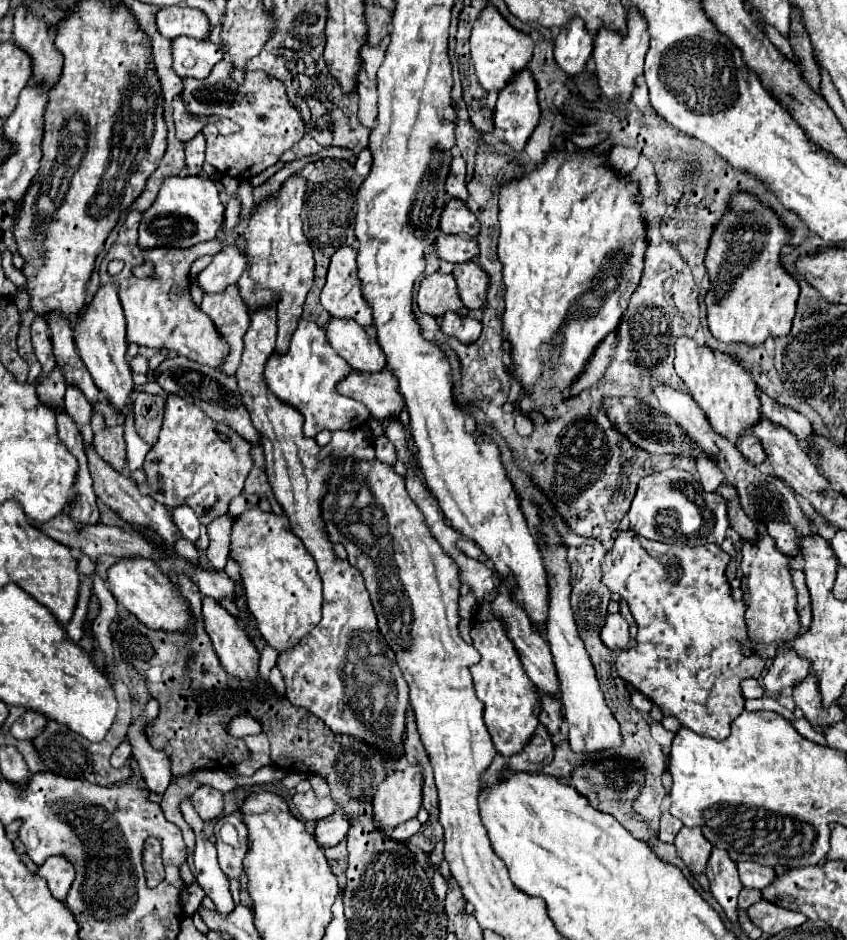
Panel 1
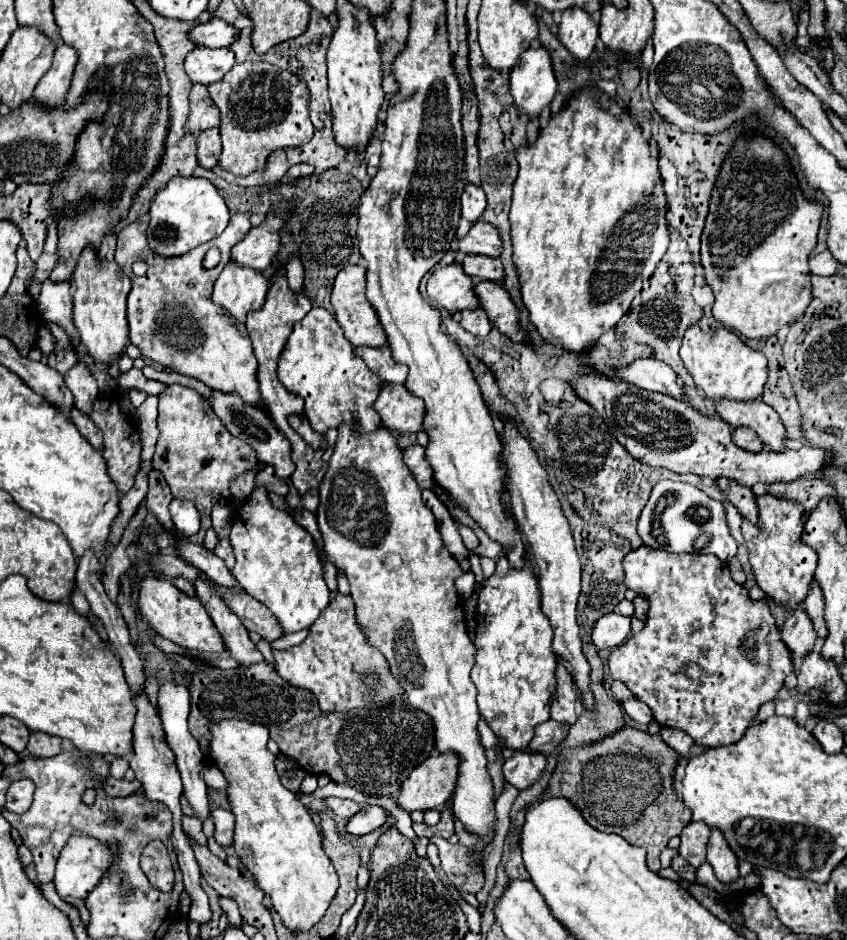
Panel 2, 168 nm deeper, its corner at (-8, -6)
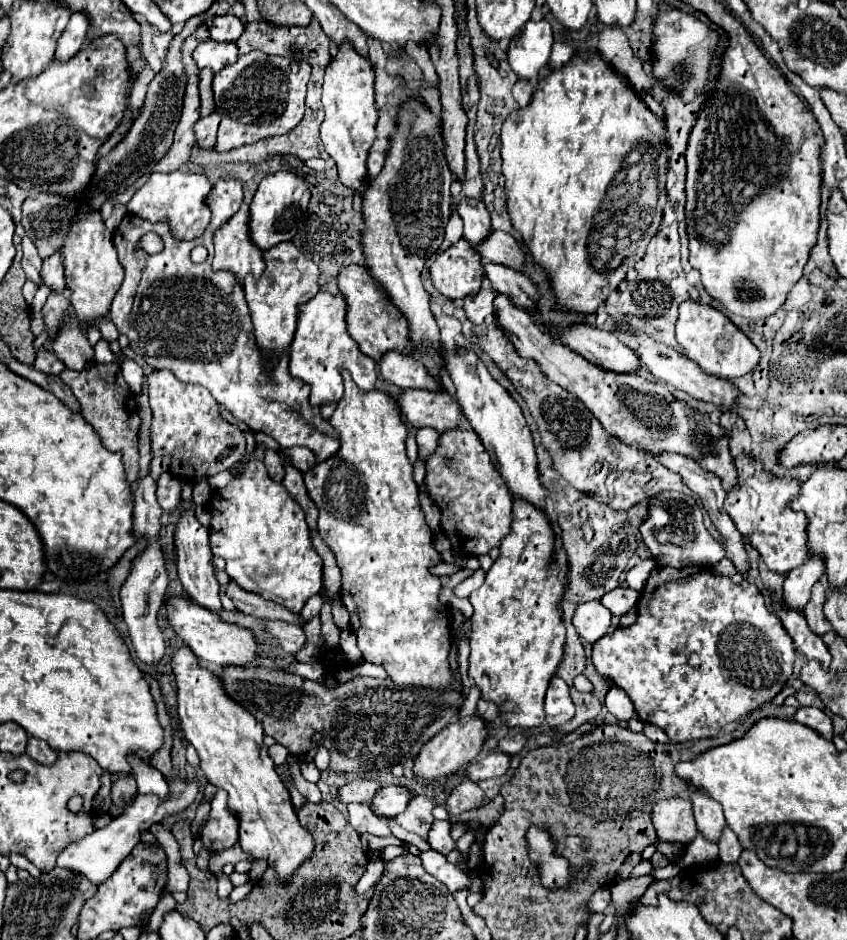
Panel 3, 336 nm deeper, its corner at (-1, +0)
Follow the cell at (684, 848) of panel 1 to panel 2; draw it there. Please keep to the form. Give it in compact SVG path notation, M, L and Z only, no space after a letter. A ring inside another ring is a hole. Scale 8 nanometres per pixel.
M692 821L680 831L680 855L692 865L700 867L706 861L706 845L710 837L710 827L704 821Z

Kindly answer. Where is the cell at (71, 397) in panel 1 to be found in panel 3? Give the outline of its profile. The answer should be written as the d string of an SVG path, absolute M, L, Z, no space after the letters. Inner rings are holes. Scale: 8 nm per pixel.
M71 313L71 321L65 323L51 345L53 353L59 361L65 363L71 371L83 371L93 363L93 347L87 341L87 335L81 331L75 315Z

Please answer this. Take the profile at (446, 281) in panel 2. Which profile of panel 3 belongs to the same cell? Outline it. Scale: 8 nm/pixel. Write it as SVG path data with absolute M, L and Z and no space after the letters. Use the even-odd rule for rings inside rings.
M463 239L437 255L429 267L431 281L449 299L463 299L475 295L481 289L483 265L475 247Z

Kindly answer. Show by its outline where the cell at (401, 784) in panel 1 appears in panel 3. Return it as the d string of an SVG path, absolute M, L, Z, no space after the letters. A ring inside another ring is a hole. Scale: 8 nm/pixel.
M479 715L459 719L457 723L447 725L445 731L439 731L429 743L425 743L425 747L421 747L421 751L413 763L413 773L419 779L425 779L427 783L439 781L441 777L455 773L455 771L463 769L465 765L469 765L479 755L485 739L487 739L487 731L485 731L485 723L481 721Z

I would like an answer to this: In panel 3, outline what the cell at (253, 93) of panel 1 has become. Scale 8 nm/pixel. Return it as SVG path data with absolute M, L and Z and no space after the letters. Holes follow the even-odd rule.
M263 51L239 55L233 65L213 77L215 111L221 115L217 133L217 153L257 143L267 137L285 135L295 129L305 111L305 91L311 67L305 61L291 61Z

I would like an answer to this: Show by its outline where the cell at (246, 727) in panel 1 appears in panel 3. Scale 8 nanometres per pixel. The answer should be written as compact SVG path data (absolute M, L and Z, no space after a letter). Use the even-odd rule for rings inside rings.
M179 649L173 653L173 675L177 681L179 691L179 719L183 733L187 741L197 749L201 759L201 769L209 783L213 783L217 789L225 789L229 793L229 811L237 815L239 821L239 845L241 849L253 857L253 861L265 859L269 867L277 871L277 877L281 883L295 875L303 863L307 863L313 857L315 845L313 835L299 823L295 805L291 801L289 789L283 785L281 777L275 771L275 765L271 757L267 755L267 745L263 743L263 729L261 723L247 711L241 711L237 703L233 703L225 691L221 691L221 683L213 679L213 673L207 669L201 669L197 665L197 657L189 649Z

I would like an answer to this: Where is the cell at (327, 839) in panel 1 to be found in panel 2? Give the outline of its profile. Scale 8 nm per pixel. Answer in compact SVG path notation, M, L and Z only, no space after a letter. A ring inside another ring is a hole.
M374 805L374 807L362 809L362 811L356 813L352 819L348 819L346 829L348 829L352 835L366 835L366 833L372 833L374 829L382 827L388 819L390 819L390 813L388 813L384 807Z

